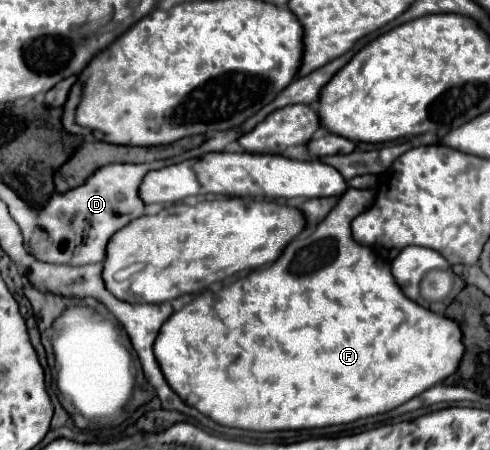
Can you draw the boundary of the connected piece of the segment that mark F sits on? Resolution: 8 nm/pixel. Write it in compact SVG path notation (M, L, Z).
M349 188L339 200L339 204L329 212L329 216L317 224L317 228L309 236L301 236L291 240L285 250L281 252L279 260L269 264L267 268L253 270L245 278L239 278L237 282L225 286L219 292L201 292L195 296L189 304L185 304L179 312L163 324L159 330L159 336L155 340L155 358L157 364L167 380L167 384L173 388L175 394L183 398L187 406L197 408L201 414L209 416L221 426L233 426L233 428L243 428L243 430L253 430L253 432L271 432L271 430L303 430L303 428L323 428L323 426L333 426L333 424L347 424L357 418L367 418L375 416L387 410L393 410L407 400L419 396L419 392L431 388L431 384L441 382L449 374L453 374L459 366L459 360L463 356L463 342L461 342L461 330L459 324L429 312L415 304L413 300L407 300L403 296L401 288L395 284L391 276L390 265L379 257L371 248L363 248L361 244L355 244L351 238L351 220L359 214L365 212L375 200L375 190L365 188L365 190L355 190Z

